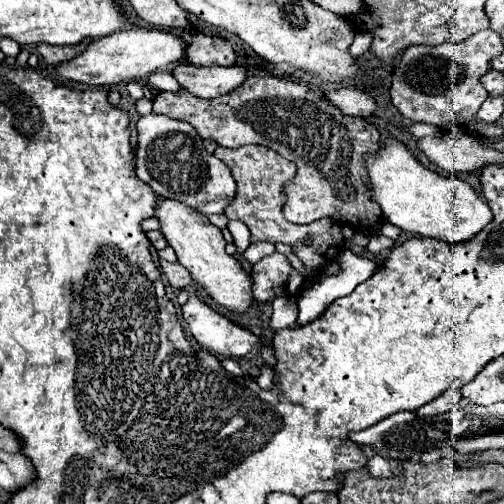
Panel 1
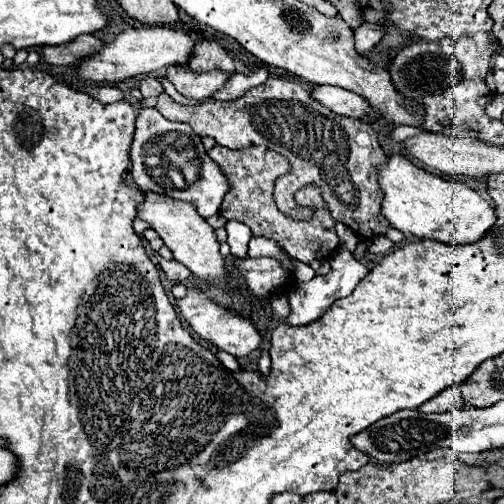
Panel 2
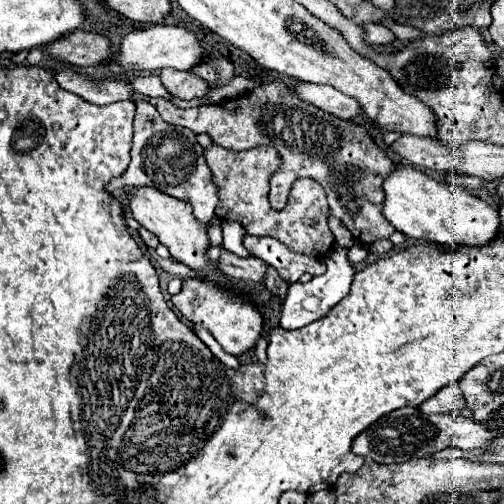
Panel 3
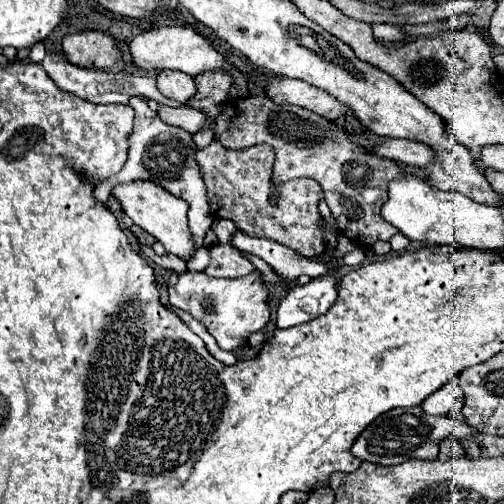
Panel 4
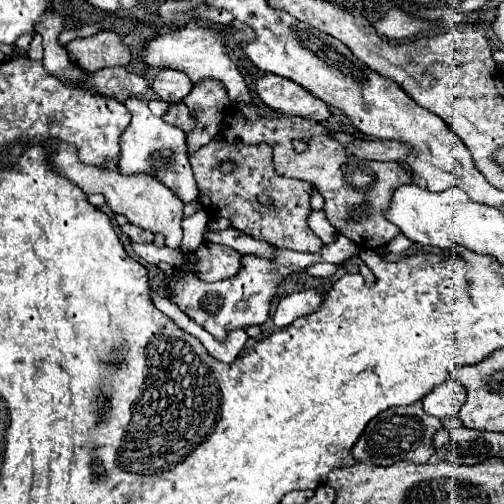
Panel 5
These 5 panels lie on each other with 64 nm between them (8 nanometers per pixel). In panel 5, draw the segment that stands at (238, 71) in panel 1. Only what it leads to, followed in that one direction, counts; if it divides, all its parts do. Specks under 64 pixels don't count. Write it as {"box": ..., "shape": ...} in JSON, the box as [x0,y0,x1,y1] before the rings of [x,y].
{"box":[150,70,192,102],"shape":[[[160,70],[156,74],[156,78],[152,80],[150,88],[162,100],[180,102],[180,100],[184,100],[190,94],[192,82],[180,70]]]}

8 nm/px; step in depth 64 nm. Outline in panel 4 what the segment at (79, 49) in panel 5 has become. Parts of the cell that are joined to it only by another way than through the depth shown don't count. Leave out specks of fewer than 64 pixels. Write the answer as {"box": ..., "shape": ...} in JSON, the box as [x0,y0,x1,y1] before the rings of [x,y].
{"box":[60,30,122,70],"shape":[[[100,30],[70,34],[62,40],[60,48],[66,58],[80,68],[106,70],[122,60],[122,50],[116,46],[116,40]]]}

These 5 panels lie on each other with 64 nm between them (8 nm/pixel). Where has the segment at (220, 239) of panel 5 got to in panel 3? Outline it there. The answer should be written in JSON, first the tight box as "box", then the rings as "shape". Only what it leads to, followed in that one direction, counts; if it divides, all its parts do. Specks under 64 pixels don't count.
{"box":[242,236,324,282],"shape":[[[244,236],[242,238],[244,248],[250,252],[250,256],[260,258],[274,266],[286,282],[298,282],[298,278],[308,272],[312,276],[324,274],[324,262],[316,258],[308,258],[304,254],[298,254],[290,248],[284,248],[282,242],[274,238],[258,238],[258,236]]]}

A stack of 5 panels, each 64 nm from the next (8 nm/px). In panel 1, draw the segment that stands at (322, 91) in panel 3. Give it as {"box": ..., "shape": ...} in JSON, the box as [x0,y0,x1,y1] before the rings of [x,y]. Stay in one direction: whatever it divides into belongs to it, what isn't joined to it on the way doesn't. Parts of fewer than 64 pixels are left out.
{"box":[324,88,376,118],"shape":[[[338,88],[338,90],[330,90],[324,92],[324,98],[334,104],[342,114],[348,116],[360,116],[360,118],[368,118],[374,114],[376,110],[376,102],[370,94],[356,90],[356,88]]]}

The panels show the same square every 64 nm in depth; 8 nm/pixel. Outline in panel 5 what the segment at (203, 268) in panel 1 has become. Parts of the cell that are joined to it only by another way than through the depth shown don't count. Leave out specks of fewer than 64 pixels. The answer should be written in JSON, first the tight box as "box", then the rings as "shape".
{"box":[46,138,182,248],"shape":[[[50,138],[46,146],[52,150],[52,166],[60,176],[66,176],[70,182],[74,182],[84,194],[102,194],[106,198],[106,204],[112,208],[114,214],[124,214],[128,222],[134,226],[146,228],[150,232],[160,232],[166,236],[166,246],[178,248],[182,240],[182,206],[180,198],[164,186],[156,176],[152,174],[120,174],[118,168],[110,166],[90,166],[78,160],[78,152],[74,144]]]}

